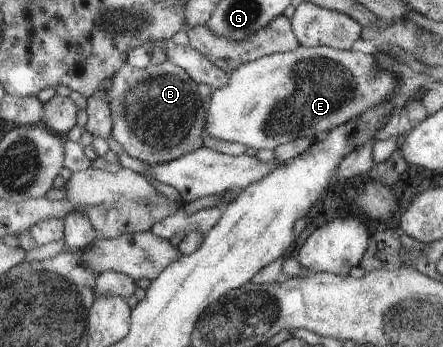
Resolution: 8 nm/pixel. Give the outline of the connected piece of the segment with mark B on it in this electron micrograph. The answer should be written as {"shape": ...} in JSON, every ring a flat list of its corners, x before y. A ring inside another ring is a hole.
{"shape":[[168,59,157,65,150,63,147,69,137,69,126,62,103,96,113,110,112,124,117,130,113,139,131,158,153,167,184,157,204,145,207,99,199,95,196,80]]}

